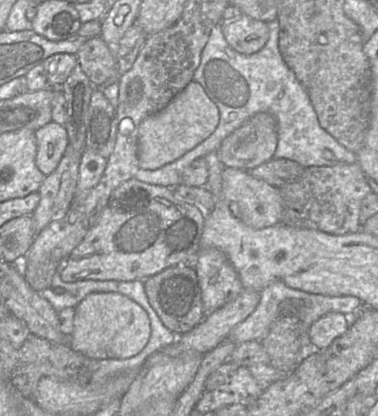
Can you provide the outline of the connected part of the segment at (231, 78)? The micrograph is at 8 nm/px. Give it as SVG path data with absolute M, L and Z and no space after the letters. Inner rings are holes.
M277 18L266 23L269 28L268 40L260 51L251 55L241 54L228 44L223 35L221 23L212 28L192 80L198 82L217 105L218 126L209 137L177 160L154 170L140 168L134 176L135 179L170 188L179 185L185 169L193 161L217 151L222 141L232 131L258 113L269 113L277 120L278 144L274 154L275 158L293 160L304 168L333 166L338 161L348 164L357 163L357 154L342 146L320 126L307 90L285 63L278 47L279 22ZM324 149L329 149L336 159L324 158L322 156Z

